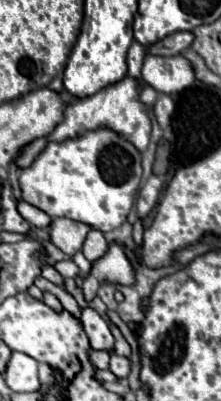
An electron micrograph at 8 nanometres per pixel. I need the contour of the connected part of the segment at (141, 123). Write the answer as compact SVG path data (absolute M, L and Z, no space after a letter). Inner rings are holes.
M124 77L124 81L120 81L120 85L116 85L116 89L104 89L104 93L96 93L96 97L92 97L92 101L66 101L66 109L64 109L64 119L54 127L54 131L46 137L34 139L32 143L24 145L20 151L20 157L16 157L16 165L20 169L26 169L32 165L32 161L40 155L40 151L44 151L44 147L50 141L62 143L68 137L74 139L78 135L82 135L84 131L96 131L96 129L112 129L114 133L118 133L120 137L124 137L126 141L130 141L140 153L146 151L148 147L148 139L150 139L150 117L144 109L144 105L138 101L138 87L142 85L140 79L132 79L132 77Z

